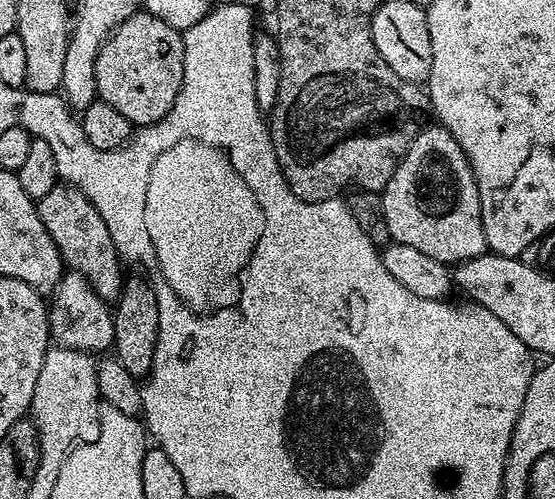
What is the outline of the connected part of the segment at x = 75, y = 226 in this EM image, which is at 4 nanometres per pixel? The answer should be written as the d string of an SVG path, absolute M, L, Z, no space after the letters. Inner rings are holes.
M64 181L58 182L46 196L36 200L36 204L43 225L60 251L62 264L88 280L101 299L116 300L123 282L122 260L103 217L99 217L99 209L87 201L78 187L71 187Z

